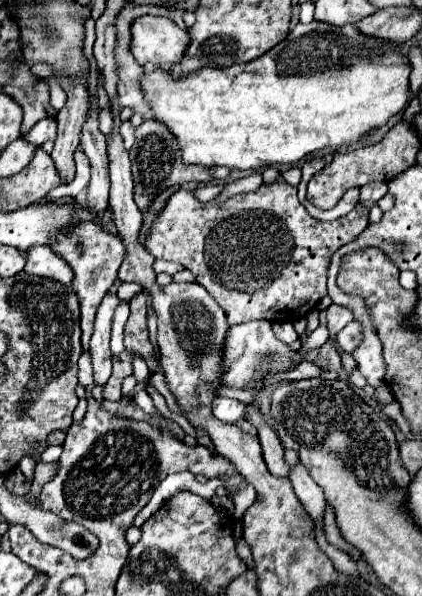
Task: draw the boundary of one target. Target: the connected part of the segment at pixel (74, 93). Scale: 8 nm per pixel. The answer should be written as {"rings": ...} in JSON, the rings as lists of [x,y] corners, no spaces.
{"rings":[[[57,77],[57,83],[67,91],[67,103],[57,113],[57,139],[51,157],[63,185],[67,185],[75,177],[73,153],[79,147],[79,133],[87,113],[87,91],[83,83],[71,85],[71,79],[65,77]]]}

